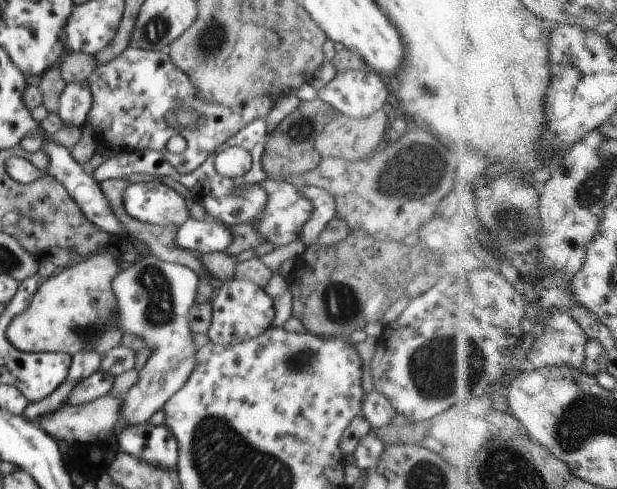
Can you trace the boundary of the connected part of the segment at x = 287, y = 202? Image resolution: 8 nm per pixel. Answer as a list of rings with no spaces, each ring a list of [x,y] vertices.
[[[271,178],[266,180],[266,191],[268,200],[264,206],[264,212],[260,216],[260,220],[251,226],[263,237],[266,241],[277,246],[288,246],[288,244],[300,240],[300,230],[302,226],[310,220],[312,211],[314,210],[310,196],[300,192],[299,188],[286,182],[284,178]]]

